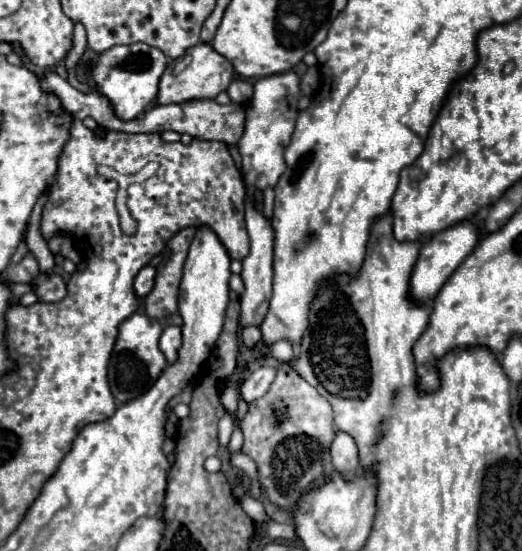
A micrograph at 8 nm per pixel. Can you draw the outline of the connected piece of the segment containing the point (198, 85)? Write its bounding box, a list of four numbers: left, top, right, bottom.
[154,43,234,105]

